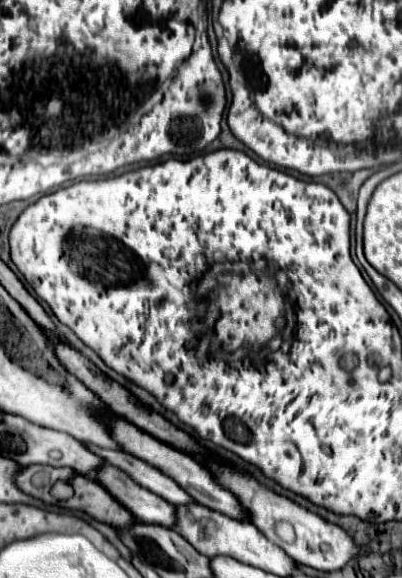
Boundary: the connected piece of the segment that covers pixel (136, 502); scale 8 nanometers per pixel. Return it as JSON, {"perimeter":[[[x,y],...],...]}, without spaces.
{"perimeter":[[[115,466],[101,468],[97,472],[97,480],[105,484],[105,488],[133,514],[141,516],[145,524],[161,524],[165,528],[177,526],[177,508],[163,500],[161,496],[149,492],[139,486],[127,472],[121,472]]]}

